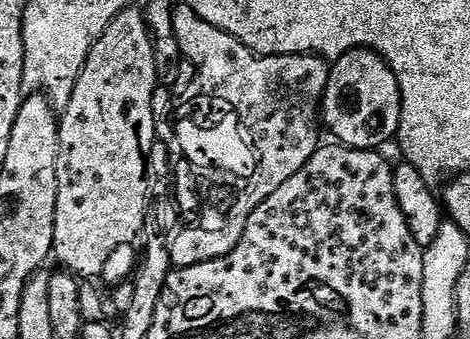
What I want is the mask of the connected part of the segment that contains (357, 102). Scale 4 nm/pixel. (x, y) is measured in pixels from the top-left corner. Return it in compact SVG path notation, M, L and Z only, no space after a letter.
M352 49L332 62L325 94L321 100L321 117L326 130L334 133L340 144L350 149L380 150L380 145L392 142L399 131L401 118L401 92L391 67L374 49Z

